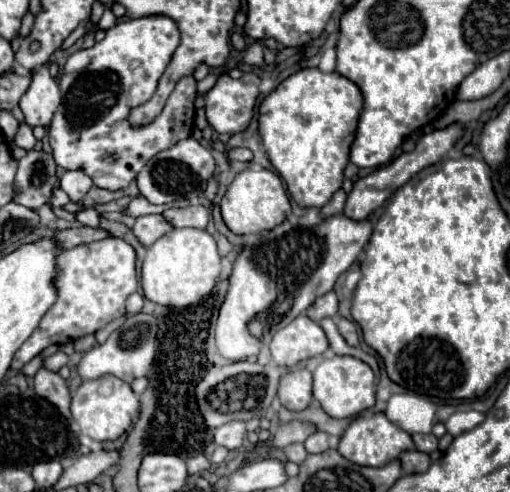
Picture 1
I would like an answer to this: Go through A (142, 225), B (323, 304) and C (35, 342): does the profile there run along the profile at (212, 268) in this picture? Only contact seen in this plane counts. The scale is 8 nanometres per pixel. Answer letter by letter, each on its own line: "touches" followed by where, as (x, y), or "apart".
A: touches (160, 236)
B: apart
C: touches (138, 282)

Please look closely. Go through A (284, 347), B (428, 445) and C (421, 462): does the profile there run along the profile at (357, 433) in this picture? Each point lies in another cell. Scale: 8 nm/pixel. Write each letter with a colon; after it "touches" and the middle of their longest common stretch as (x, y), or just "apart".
A: apart
B: touches (413, 441)
C: touches (405, 451)

